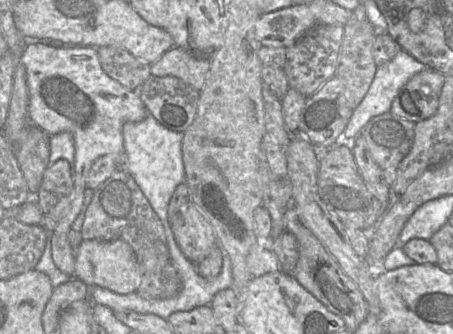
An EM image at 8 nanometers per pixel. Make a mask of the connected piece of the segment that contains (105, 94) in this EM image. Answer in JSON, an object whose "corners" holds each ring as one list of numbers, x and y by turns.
{"corners":[[27,44,20,62,26,70,31,124,41,128,49,136,69,132,74,140,74,189,70,195,71,204,67,212,55,222,47,241,56,266,64,274,74,278,76,250,70,245,69,232,83,204,89,170,99,157,106,154,117,157,119,166,124,169,123,125,142,121,149,114,138,94,103,71,94,47]]}

